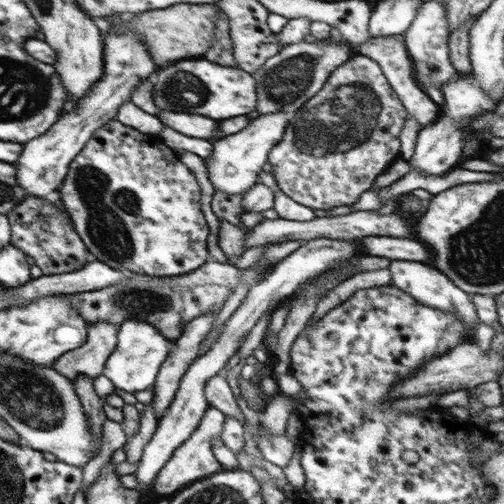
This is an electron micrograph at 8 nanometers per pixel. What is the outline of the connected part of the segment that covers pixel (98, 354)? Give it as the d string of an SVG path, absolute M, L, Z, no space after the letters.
M111 322L89 324L87 341L80 348L57 358L51 368L72 382L78 377L96 379L103 375L106 362L116 348L118 331L119 325Z

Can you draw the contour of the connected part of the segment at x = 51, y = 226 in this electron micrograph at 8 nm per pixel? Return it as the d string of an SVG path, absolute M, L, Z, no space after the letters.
M25 197L7 214L7 217L11 228L9 244L20 248L30 258L34 258L36 266L41 268L44 275L71 273L92 261L93 256L75 231L70 217L44 197Z

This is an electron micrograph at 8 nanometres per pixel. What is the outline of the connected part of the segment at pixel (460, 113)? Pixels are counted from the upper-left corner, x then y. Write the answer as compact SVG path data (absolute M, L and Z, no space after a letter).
M458 74L456 80L447 82L441 89L445 104L436 122L422 128L418 133L414 156L409 164L424 174L442 175L459 165L459 156L462 153L460 143L469 134L469 122L478 115L488 112L496 106L484 91L478 80L470 74Z

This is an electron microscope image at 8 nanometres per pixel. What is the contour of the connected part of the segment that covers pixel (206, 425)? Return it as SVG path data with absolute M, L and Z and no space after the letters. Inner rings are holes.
M212 406L207 408L197 430L188 438L188 440L186 440L186 442L182 443L172 453L168 462L166 462L162 467L162 470L156 475L153 485L151 486L152 492L154 492L156 496L172 497L192 483L220 472L223 465L221 465L214 456L211 444L214 440L220 440L225 422L226 415L224 415L221 410Z

